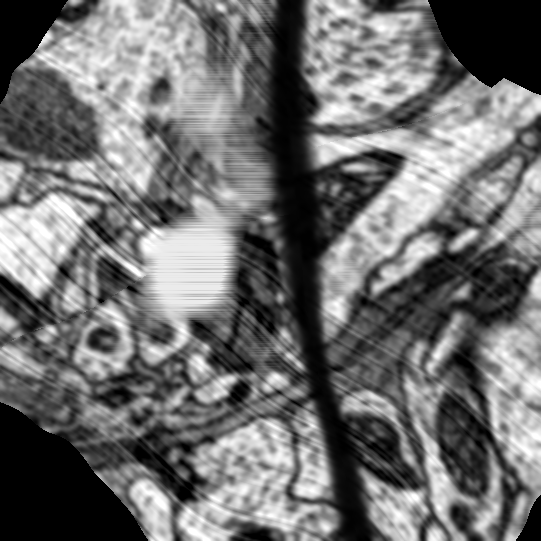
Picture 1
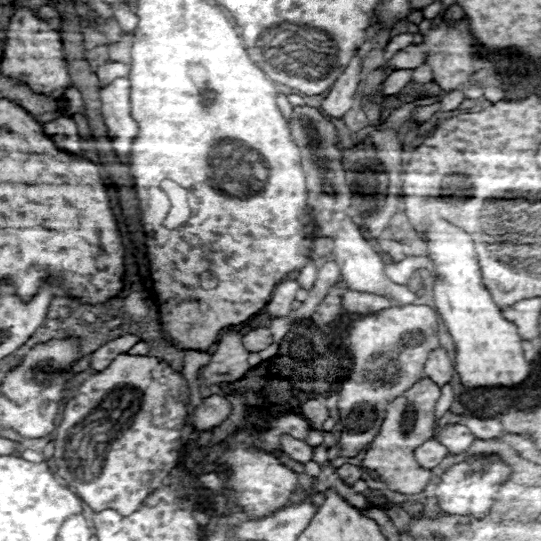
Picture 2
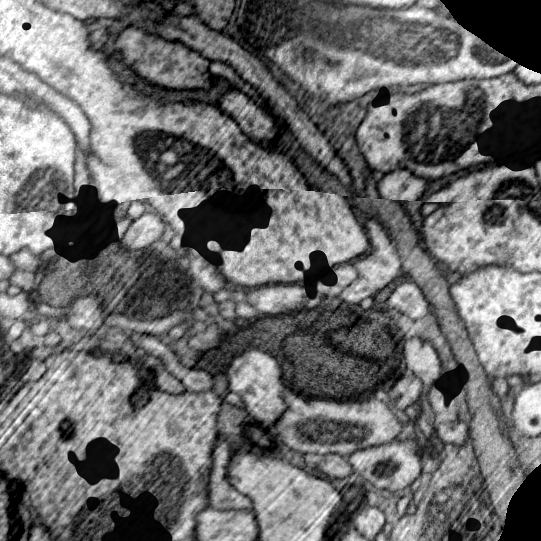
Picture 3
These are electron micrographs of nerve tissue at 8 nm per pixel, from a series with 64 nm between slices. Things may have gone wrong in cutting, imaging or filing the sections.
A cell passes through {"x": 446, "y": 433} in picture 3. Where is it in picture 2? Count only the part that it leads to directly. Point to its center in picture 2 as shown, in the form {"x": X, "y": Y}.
{"x": 348, "y": 474}

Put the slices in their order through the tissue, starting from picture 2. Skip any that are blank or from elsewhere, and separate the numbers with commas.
2, 1, 3

